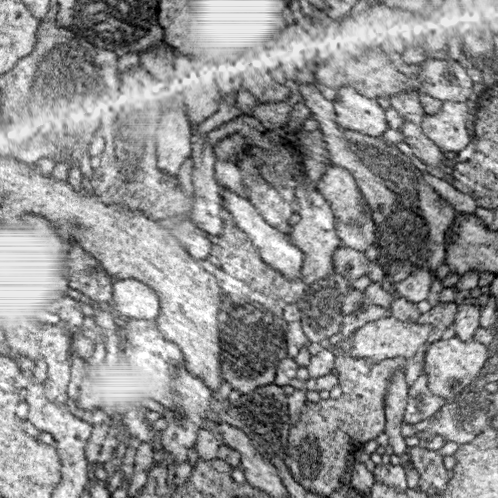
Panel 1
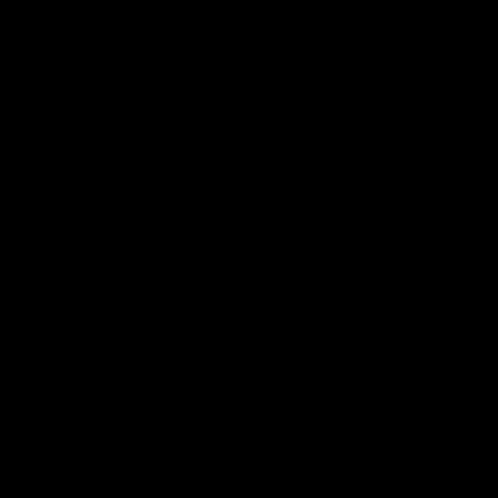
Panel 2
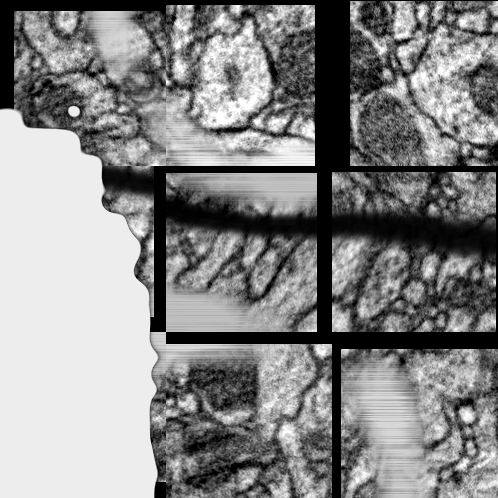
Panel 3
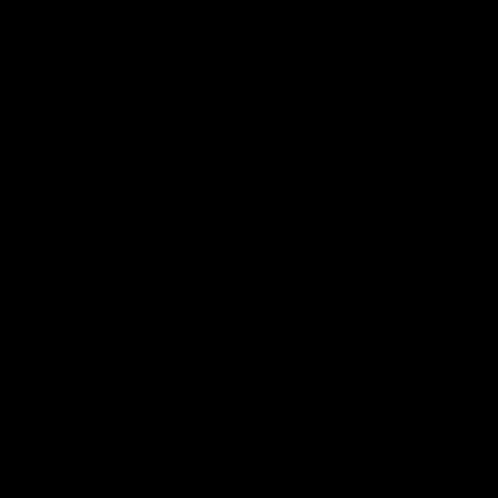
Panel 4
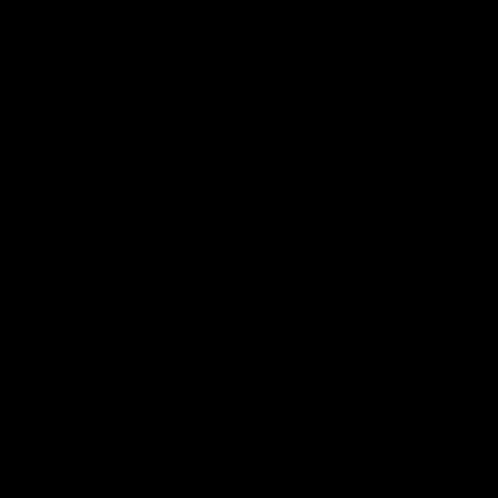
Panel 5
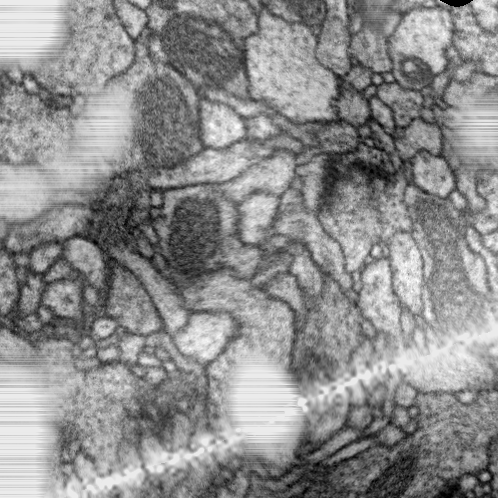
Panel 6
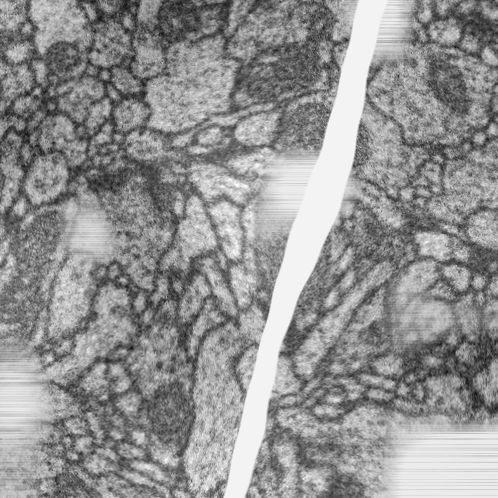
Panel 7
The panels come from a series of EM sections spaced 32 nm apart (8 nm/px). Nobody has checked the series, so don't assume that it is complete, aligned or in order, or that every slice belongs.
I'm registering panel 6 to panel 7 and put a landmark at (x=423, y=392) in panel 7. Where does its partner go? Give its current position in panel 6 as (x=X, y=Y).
(x=73, y=351)

